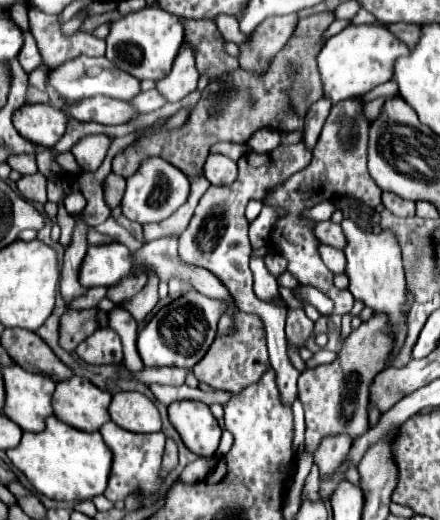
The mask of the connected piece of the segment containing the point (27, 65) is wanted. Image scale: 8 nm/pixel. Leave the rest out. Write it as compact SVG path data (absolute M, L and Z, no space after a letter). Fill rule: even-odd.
M24 33L24 47L22 47L22 53L18 53L18 61L24 67L24 71L34 71L42 63L36 41L30 33Z

